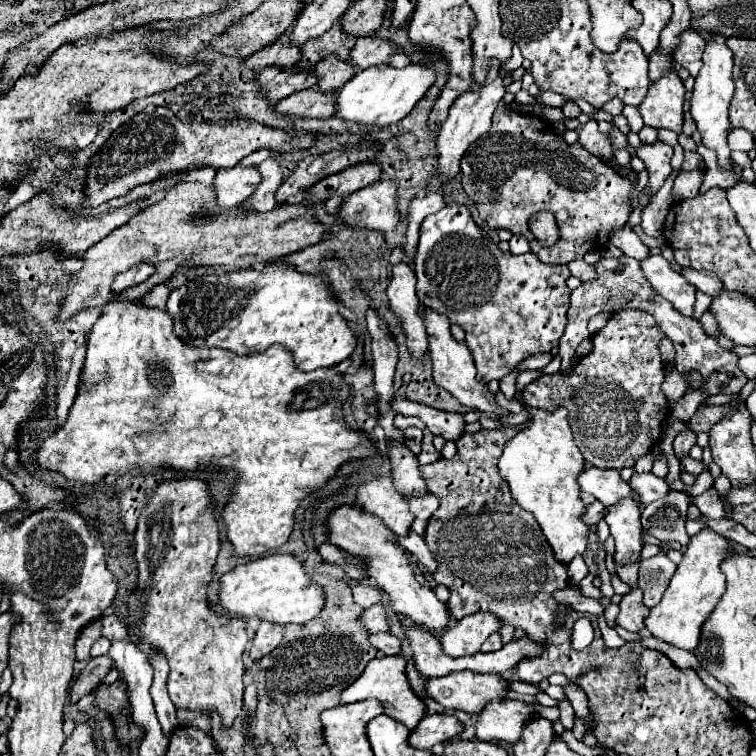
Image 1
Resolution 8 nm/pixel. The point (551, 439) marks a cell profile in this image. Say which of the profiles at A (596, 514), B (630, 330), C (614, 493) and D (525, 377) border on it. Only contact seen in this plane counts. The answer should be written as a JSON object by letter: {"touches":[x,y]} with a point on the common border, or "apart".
{"A":{"touches":[583,519]},"B":{"touches":[569,426]},"C":{"touches":[577,479]},"D":"apart"}

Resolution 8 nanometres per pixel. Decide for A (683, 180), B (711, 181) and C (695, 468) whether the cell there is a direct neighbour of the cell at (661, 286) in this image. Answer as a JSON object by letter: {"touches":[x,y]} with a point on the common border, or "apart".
{"A":"apart","B":"apart","C":"apart"}

